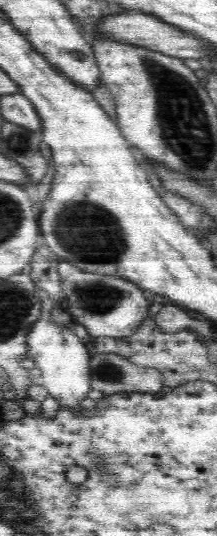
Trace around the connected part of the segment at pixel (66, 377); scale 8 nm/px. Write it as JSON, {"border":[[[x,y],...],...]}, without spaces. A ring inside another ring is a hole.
{"border":[[[38,317],[26,333],[26,345],[27,357],[31,357],[41,370],[40,378],[35,377],[33,383],[47,389],[49,396],[59,404],[73,405],[75,409],[85,406],[89,391],[92,390],[89,375],[89,359],[92,355],[87,351],[89,347],[85,345],[85,340],[76,336],[75,331],[68,327],[61,327],[60,322]]]}

